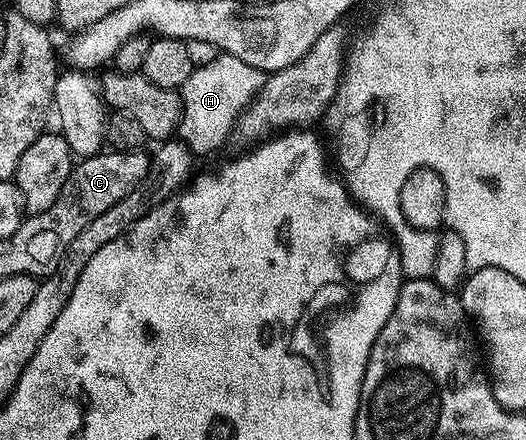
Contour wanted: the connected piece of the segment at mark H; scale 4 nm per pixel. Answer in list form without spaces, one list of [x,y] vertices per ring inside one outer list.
[[[222,52],[209,64],[194,67],[187,82],[179,89],[182,108],[177,134],[181,142],[197,156],[221,147],[232,132],[237,118],[244,115],[253,97],[264,87],[266,79],[266,73],[257,67]]]

